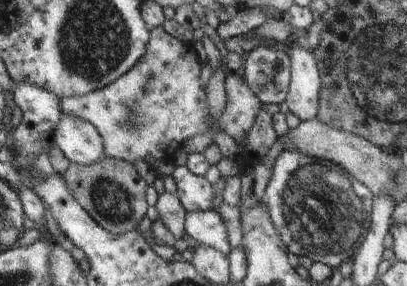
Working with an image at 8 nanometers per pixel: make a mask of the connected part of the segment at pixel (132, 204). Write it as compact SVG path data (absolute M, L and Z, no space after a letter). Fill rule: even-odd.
M106 156L96 163L83 166L70 162L62 175L74 199L95 222L108 233L123 234L136 230L148 209L146 189L148 184L131 163Z

